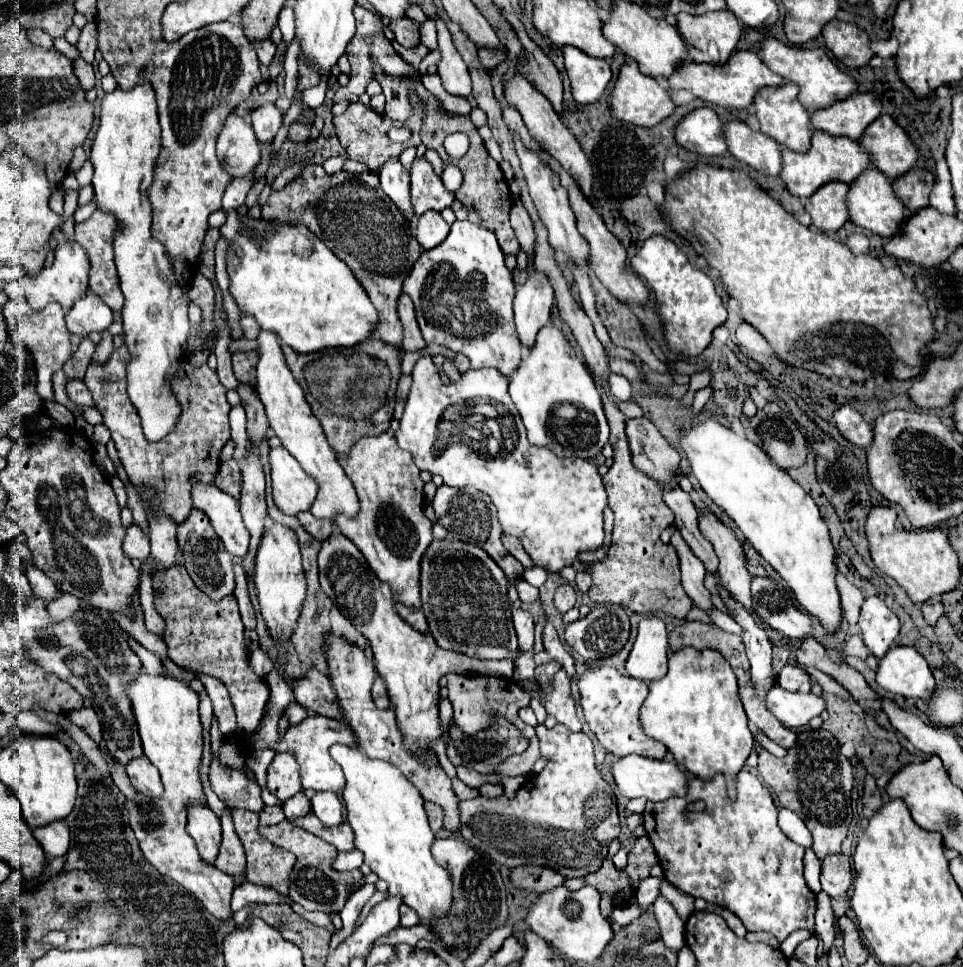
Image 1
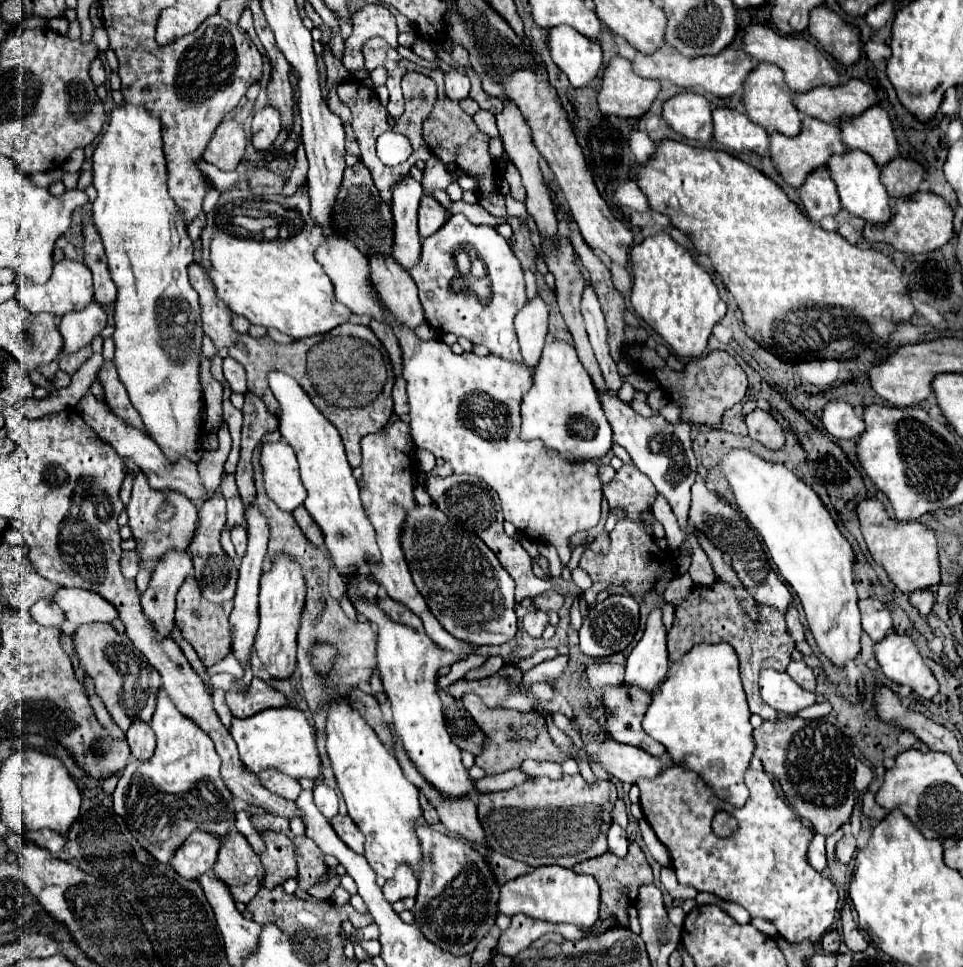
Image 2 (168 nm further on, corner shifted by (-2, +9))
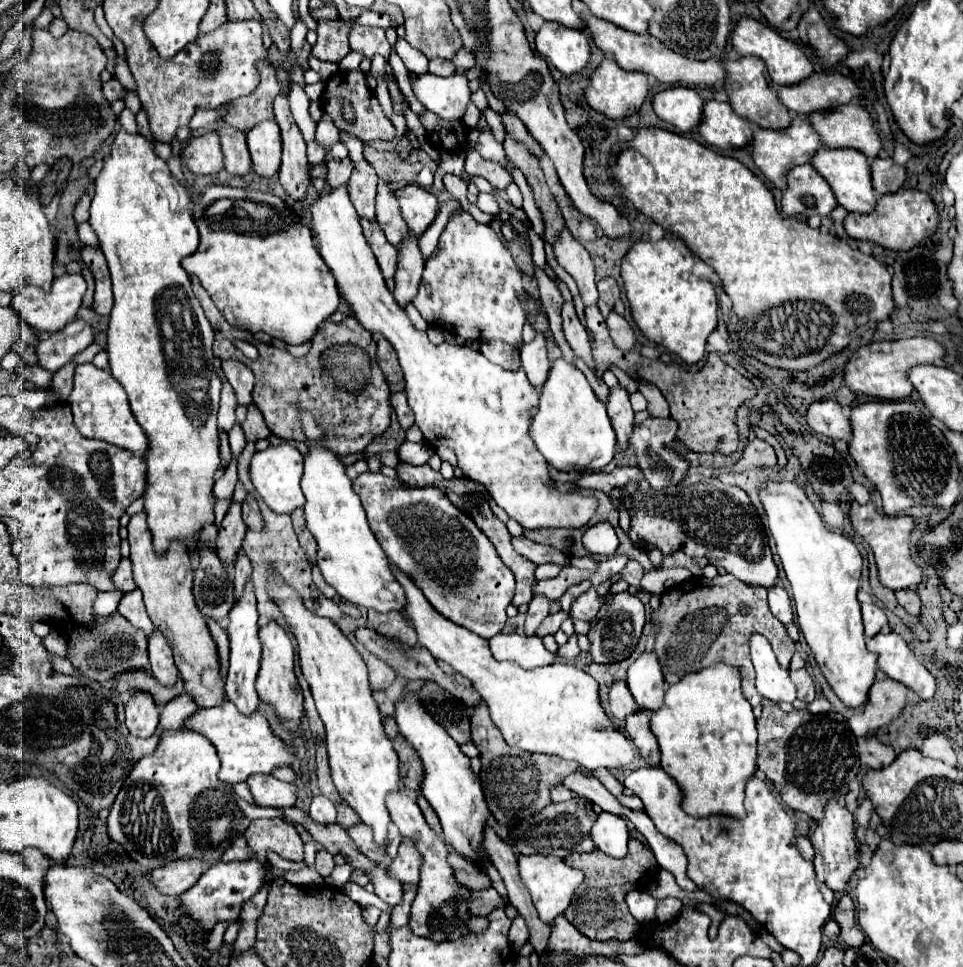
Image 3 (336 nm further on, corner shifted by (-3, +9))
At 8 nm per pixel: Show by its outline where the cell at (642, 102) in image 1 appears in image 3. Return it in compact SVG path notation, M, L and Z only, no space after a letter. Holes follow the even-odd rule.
M604 59L596 67L596 71L590 75L590 89L584 91L584 97L586 97L588 105L592 109L596 109L598 113L602 113L610 119L624 119L624 117L634 115L648 97L650 83L644 73L642 73L642 79L644 81L640 81L640 73L630 73L630 71L620 69L614 59Z

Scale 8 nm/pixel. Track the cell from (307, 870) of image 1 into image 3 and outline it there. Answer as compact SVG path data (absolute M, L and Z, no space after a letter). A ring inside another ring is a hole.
M256 819L246 829L244 837L256 855L272 849L288 861L304 861L304 843L300 833L282 819Z

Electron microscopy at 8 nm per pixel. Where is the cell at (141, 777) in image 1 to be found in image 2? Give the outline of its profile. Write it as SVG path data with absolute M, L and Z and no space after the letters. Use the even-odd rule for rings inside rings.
M143 721L141 723L131 723L125 737L131 745L133 759L149 759L151 753L155 751L155 733Z

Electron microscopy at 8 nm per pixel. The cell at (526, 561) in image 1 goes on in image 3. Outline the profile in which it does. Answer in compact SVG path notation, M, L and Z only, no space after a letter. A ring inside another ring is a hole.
M542 564L537 566L535 570L535 577L538 580L552 579L557 577L562 569L562 566L556 564Z

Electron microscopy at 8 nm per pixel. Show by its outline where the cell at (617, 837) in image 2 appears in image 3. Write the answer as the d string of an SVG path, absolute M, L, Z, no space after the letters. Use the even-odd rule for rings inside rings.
M602 811L592 827L592 839L600 851L614 859L624 859L628 853L628 827L618 815Z

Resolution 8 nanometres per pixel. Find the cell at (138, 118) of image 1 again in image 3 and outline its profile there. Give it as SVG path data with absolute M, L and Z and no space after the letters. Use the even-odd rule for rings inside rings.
M124 129L118 131L110 147L110 155L104 159L104 167L96 177L88 223L100 239L100 247L112 275L114 309L110 315L106 347L110 355L110 369L124 387L134 417L146 431L150 443L146 455L148 481L144 511L148 515L148 527L154 535L154 547L158 553L164 553L172 539L180 539L186 545L198 545L202 543L202 525L214 521L212 483L220 465L216 427L220 381L212 363L214 331L192 293L188 273L182 269L182 259L198 249L198 231L190 215L190 197L172 177L166 161L156 155L154 143L142 133L128 133Z

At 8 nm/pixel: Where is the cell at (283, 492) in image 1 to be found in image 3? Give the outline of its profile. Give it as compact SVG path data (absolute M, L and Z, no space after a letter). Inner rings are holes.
M282 443L270 445L264 451L256 451L250 463L250 479L258 491L258 495L266 501L266 505L276 513L292 513L294 509L304 505L304 495L300 489L302 477L302 455L296 447Z

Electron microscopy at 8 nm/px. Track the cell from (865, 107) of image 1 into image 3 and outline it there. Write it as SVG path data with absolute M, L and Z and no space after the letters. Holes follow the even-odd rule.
M816 73L812 79L804 79L800 87L780 87L778 95L790 111L812 115L816 111L826 111L850 103L860 95L860 87L840 73Z

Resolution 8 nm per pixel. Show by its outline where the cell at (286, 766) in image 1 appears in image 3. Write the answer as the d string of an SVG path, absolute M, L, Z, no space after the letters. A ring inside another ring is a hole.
M252 775L246 783L254 795L256 805L262 807L292 807L298 799L298 787L294 783L278 781L272 775Z

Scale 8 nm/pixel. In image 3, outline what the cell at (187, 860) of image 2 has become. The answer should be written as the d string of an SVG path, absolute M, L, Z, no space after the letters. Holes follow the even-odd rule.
M188 857L188 859L176 859L150 871L150 877L160 893L182 895L200 879L202 873L204 873L204 861Z

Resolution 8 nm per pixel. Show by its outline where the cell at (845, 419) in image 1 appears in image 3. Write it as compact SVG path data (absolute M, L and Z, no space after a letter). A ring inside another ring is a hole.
M826 399L826 401L816 401L808 407L806 413L808 425L830 439L852 439L852 423L850 417L842 411L842 405L838 401Z

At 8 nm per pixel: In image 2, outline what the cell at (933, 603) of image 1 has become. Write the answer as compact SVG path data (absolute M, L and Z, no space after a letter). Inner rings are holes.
M921 589L921 591L909 593L909 603L919 611L921 617L927 617L931 613L931 607L933 607L931 591L929 589Z

